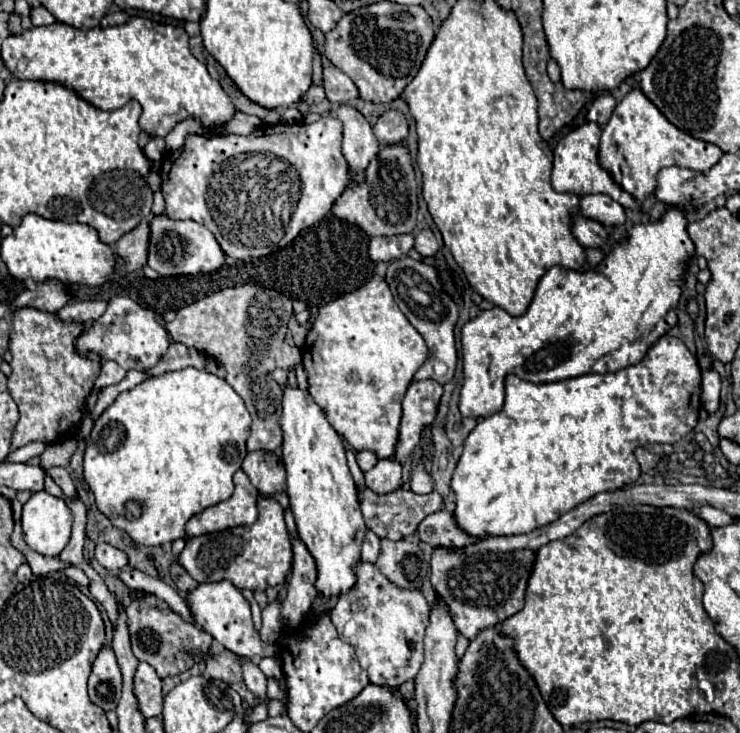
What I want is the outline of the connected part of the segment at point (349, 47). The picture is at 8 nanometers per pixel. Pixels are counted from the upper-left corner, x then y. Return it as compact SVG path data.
M378 2L342 16L338 26L326 34L326 58L358 86L366 102L392 102L416 76L426 50L434 38L432 20L422 6Z

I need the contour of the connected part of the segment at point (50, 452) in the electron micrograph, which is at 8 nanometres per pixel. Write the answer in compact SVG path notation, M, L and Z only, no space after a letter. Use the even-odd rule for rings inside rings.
M68 438L68 440L60 440L60 442L54 442L50 444L42 454L40 454L40 466L44 470L52 468L52 466L68 466L72 454L76 452L78 444L74 438Z

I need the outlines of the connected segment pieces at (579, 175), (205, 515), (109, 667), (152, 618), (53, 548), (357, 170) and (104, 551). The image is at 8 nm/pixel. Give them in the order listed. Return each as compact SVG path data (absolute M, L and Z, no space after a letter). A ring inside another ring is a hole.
M590 122L586 126L580 126L580 128L572 130L570 134L566 134L558 142L558 146L554 148L552 186L554 186L556 192L570 192L570 194L578 194L578 196L608 194L616 202L620 202L624 208L638 210L634 198L626 190L622 190L620 184L616 184L616 180L612 178L612 174L608 170L604 170L600 166L600 134L602 134L602 128L594 122Z
M244 472L234 474L234 484L236 484L236 490L228 500L206 508L204 512L192 516L186 522L188 538L196 538L202 534L212 534L212 532L220 532L226 528L256 522L256 518L258 518L256 502L260 496L258 490L254 490L254 486L250 484L250 480Z
M102 648L88 680L88 696L104 710L116 710L122 698L122 670L112 648Z
M144 594L142 598L132 600L126 608L126 614L130 618L130 638L134 656L142 662L148 662L160 678L178 676L190 668L190 662L174 662L174 654L178 654L182 646L206 646L206 632L200 630L196 624L186 622L154 594Z
M48 492L32 494L22 510L22 530L26 544L44 556L58 556L72 530L72 512L64 500Z
M340 106L338 118L344 124L342 152L350 164L350 176L354 184L360 184L364 180L364 170L378 156L380 146L368 120L356 108Z
M98 544L96 546L96 560L108 570L120 570L128 564L128 554L124 550L110 546L110 544Z

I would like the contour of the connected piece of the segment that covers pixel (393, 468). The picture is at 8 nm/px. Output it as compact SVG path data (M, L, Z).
M378 460L378 464L364 472L366 486L376 494L390 494L400 488L402 480L402 468L398 462L392 460Z

